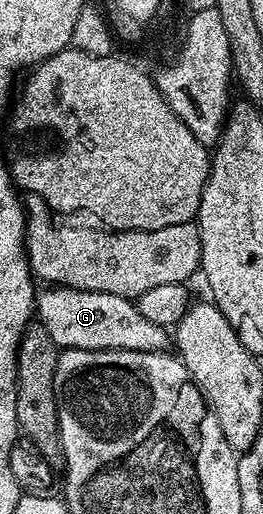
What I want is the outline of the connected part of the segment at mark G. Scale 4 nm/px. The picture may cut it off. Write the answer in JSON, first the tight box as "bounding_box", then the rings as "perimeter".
{"bounding_box":[36,286,171,351],"perimeter":[[[51,286],[42,290],[36,295],[36,319],[59,349],[166,351],[171,346],[171,332],[156,325],[156,321],[148,321],[133,299],[103,291],[77,291],[71,287]]]}

